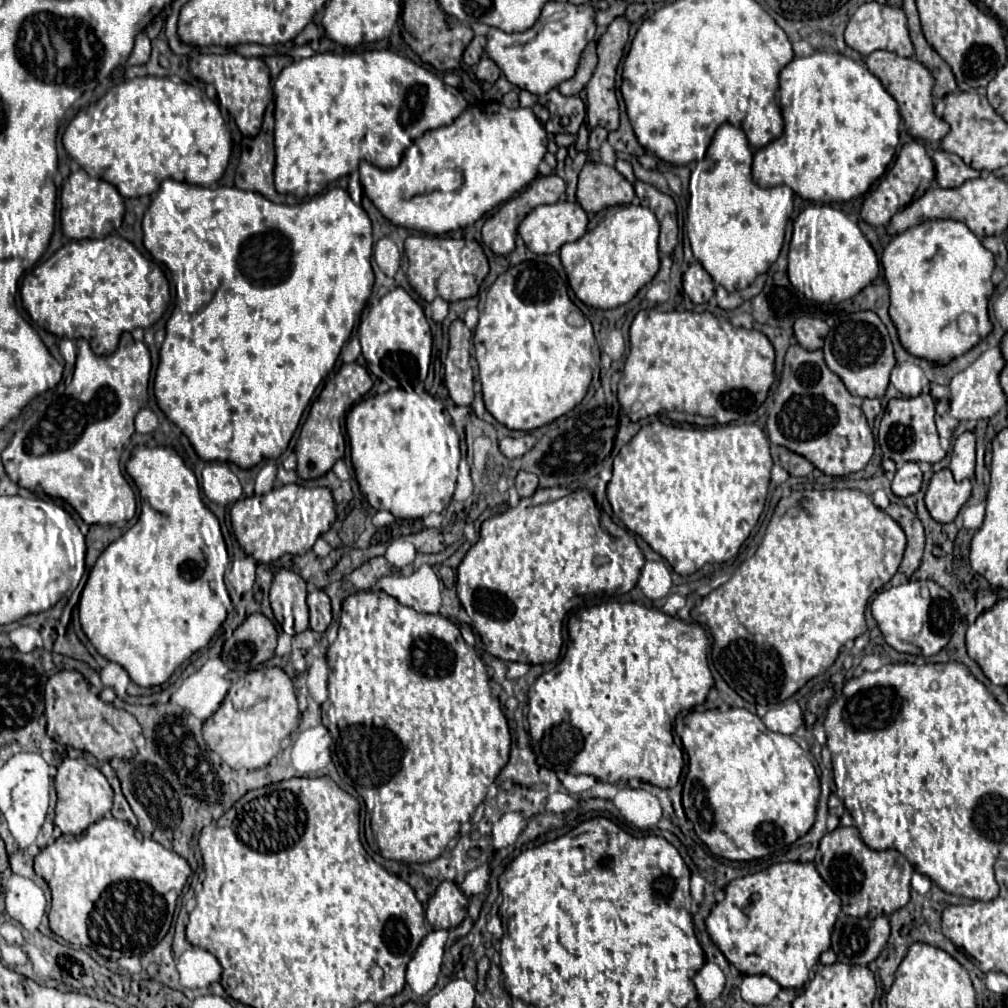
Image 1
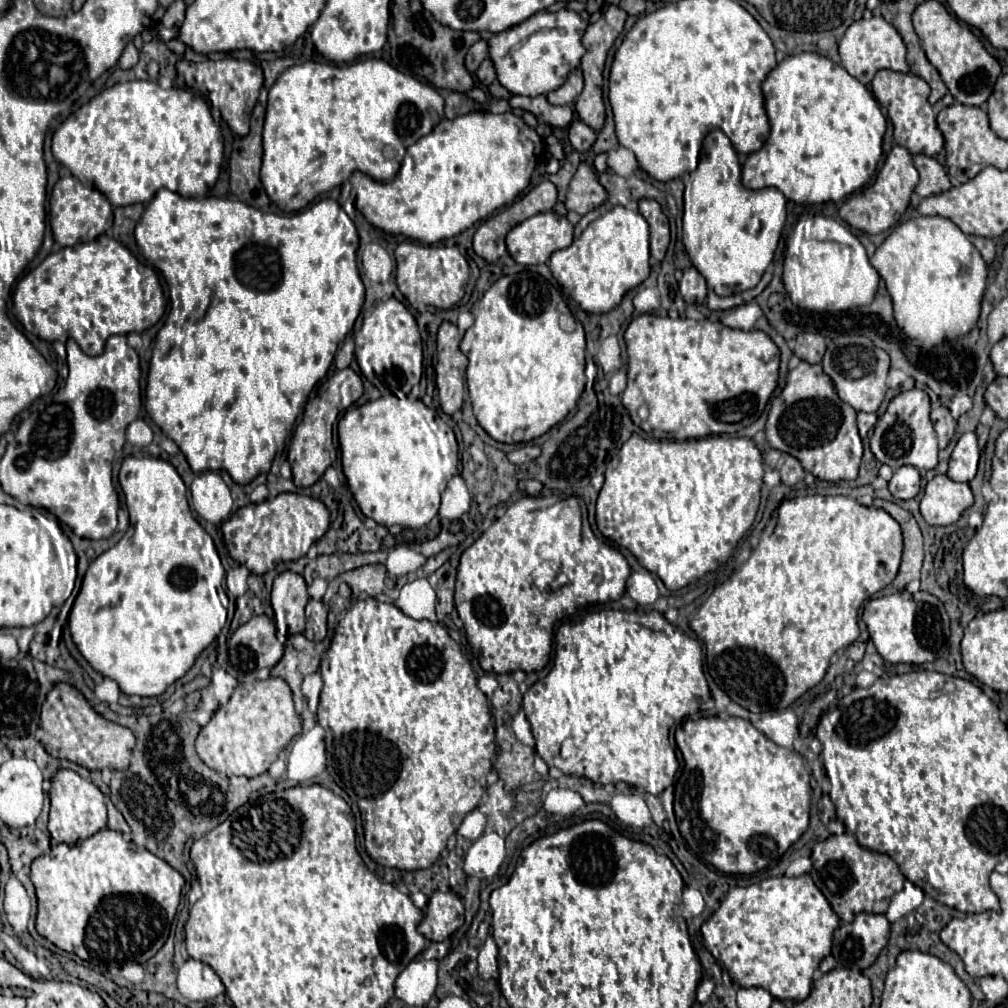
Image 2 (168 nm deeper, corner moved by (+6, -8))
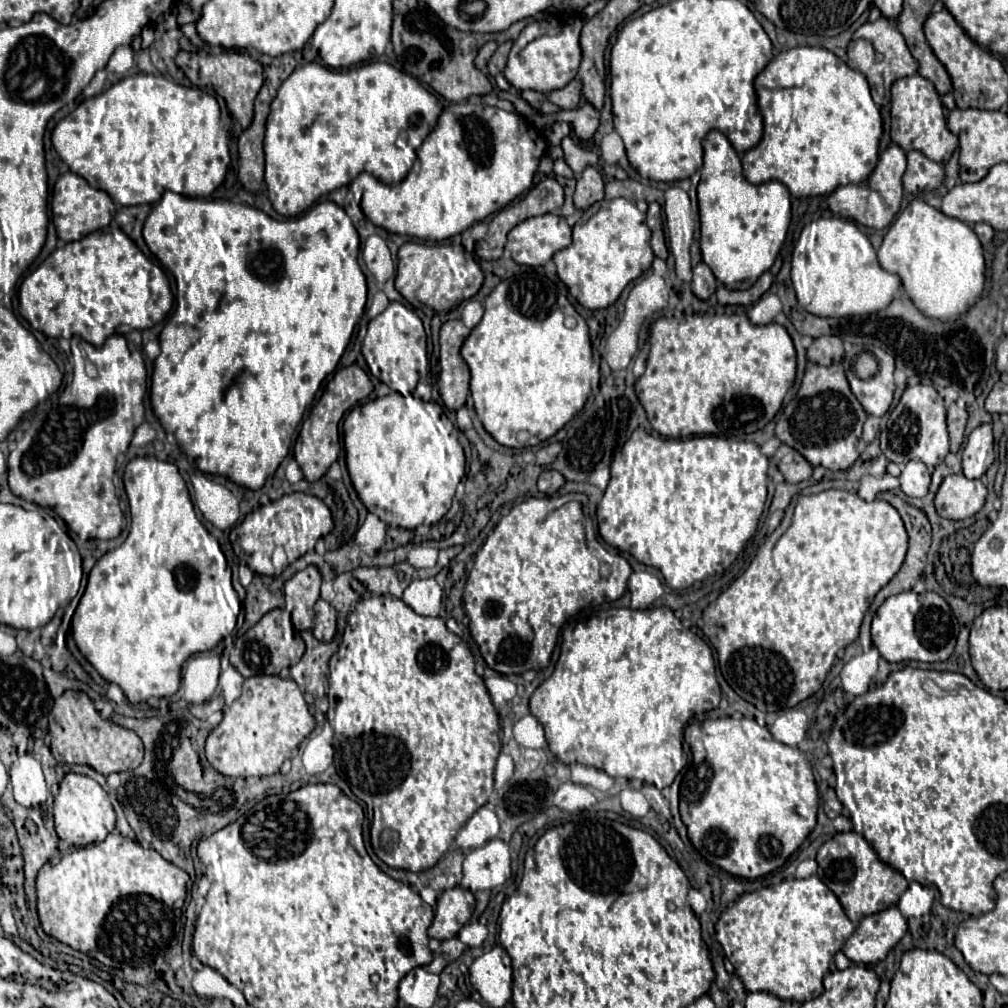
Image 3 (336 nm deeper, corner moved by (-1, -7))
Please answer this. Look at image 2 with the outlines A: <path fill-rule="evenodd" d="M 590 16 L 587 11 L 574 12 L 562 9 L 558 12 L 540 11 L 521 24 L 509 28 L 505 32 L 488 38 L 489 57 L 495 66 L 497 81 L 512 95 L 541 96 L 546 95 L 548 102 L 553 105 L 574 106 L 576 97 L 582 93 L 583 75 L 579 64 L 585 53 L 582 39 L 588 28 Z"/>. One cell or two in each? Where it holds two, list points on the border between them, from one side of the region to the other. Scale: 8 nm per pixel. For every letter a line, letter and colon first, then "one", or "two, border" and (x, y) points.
A: two, border (578, 67), (558, 87), (546, 95)

